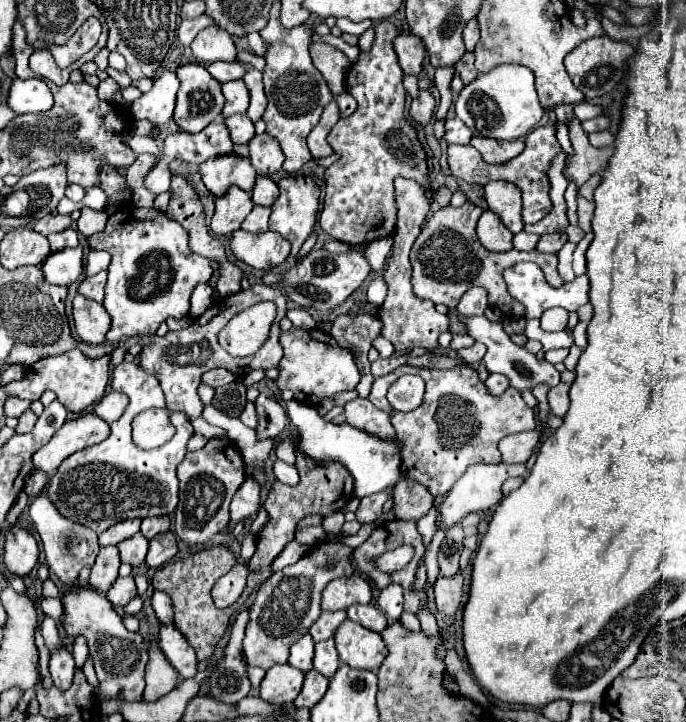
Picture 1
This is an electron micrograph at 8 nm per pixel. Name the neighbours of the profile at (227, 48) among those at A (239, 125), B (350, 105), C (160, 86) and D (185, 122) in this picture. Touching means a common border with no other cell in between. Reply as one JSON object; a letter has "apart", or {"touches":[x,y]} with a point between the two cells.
{"A":"apart","B":"apart","C":"apart","D":{"touches":[200,62]}}

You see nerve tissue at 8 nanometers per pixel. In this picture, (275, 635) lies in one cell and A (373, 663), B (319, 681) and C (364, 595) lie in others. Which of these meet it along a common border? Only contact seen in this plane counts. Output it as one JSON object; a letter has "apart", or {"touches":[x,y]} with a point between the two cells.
{"A":"apart","B":"apart","C":{"touches":[328,583]}}

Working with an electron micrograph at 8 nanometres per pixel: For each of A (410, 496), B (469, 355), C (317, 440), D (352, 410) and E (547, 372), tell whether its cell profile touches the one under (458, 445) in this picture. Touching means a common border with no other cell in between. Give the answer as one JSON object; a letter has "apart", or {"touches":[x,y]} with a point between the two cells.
{"A":{"touches":[420,484]},"B":{"touches":[468,364]},"C":{"touches":[400,457]},"D":{"touches":[385,411]},"E":{"touches":[515,388]}}

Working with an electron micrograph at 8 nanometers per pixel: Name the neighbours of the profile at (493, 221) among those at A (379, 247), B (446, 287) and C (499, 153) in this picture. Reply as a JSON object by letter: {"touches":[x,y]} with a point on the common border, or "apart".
{"A":"apart","B":{"touches":[482,243]},"C":"apart"}

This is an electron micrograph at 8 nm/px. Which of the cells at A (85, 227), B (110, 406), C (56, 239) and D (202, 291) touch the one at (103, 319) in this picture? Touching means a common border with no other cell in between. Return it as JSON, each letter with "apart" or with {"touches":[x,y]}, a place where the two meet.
{"A":"apart","B":"apart","C":"apart","D":"apart"}

